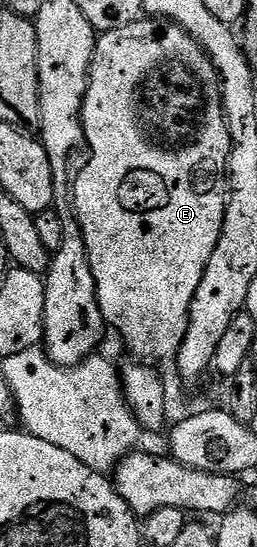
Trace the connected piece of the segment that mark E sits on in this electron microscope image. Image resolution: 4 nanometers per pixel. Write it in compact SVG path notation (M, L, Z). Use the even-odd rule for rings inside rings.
M144 17L138 19L133 25L102 32L95 40L95 56L91 62L91 80L87 83L87 96L83 102L83 128L87 138L87 163L75 176L73 184L73 194L75 197L75 212L79 218L79 224L83 230L83 240L89 249L89 265L93 269L93 281L97 285L97 297L99 298L99 308L103 314L104 324L108 328L116 327L119 335L123 338L123 343L135 354L134 358L139 361L150 361L159 365L162 359L174 360L181 349L181 341L185 341L185 329L187 328L187 318L189 317L189 305L193 305L193 293L197 293L197 285L201 285L201 277L205 277L205 265L209 265L209 257L213 257L213 249L217 249L217 241L221 237L221 229L225 221L227 212L227 192L229 190L229 180L227 177L227 162L231 152L231 134L227 128L227 115L223 112L223 85L213 61L208 57L207 50L195 40L185 28L177 23L172 23L162 17Z

